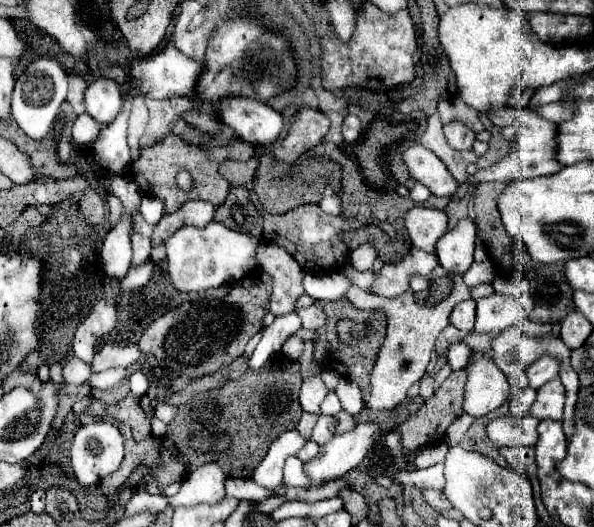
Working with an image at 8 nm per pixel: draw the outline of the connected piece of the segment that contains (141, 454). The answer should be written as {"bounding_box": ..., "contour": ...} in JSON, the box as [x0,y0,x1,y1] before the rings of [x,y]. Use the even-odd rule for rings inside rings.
{"bounding_box":[101,420,187,496],"contour":[[[111,420],[113,424],[117,424],[119,426],[119,430],[125,434],[125,458],[123,458],[123,462],[121,462],[121,466],[119,466],[119,470],[117,472],[113,472],[109,478],[105,478],[103,482],[101,482],[101,486],[103,486],[103,492],[107,494],[107,496],[113,496],[113,494],[117,494],[117,490],[121,490],[123,486],[125,486],[125,482],[127,482],[127,478],[131,476],[131,472],[135,470],[135,468],[139,468],[139,466],[151,466],[153,470],[151,470],[151,474],[153,476],[157,476],[157,480],[165,486],[165,484],[169,484],[169,482],[179,482],[179,480],[183,480],[183,474],[187,472],[187,468],[185,468],[185,464],[183,462],[179,462],[181,458],[179,458],[179,454],[175,452],[175,448],[173,448],[173,444],[169,442],[169,440],[165,440],[165,436],[161,436],[161,438],[155,438],[155,436],[147,436],[143,442],[135,442],[133,438],[131,438],[131,428],[127,426],[127,424],[121,424],[121,422],[115,422],[115,420]]]}

